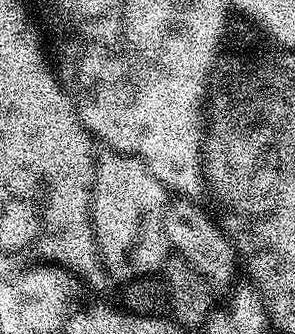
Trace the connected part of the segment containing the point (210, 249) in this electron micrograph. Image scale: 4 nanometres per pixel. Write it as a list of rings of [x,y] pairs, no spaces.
[[[183,197],[169,202],[164,214],[164,232],[171,250],[213,288],[231,284],[236,275],[236,263],[238,267],[238,252],[223,226],[218,225],[217,220],[215,223],[200,206],[197,200]]]

